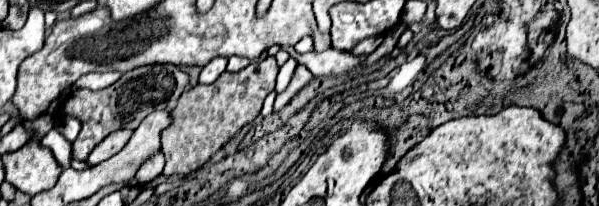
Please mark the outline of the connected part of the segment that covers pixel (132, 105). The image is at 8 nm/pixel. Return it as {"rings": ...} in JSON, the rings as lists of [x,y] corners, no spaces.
{"rings":[[[149,64],[149,66],[141,66],[141,68],[133,68],[131,72],[125,72],[115,84],[111,84],[109,88],[103,90],[73,90],[65,102],[61,104],[59,114],[67,116],[79,116],[83,128],[81,134],[78,134],[75,142],[73,143],[72,158],[77,160],[86,160],[89,152],[113,130],[121,128],[121,126],[131,126],[137,128],[139,122],[155,112],[165,108],[167,98],[175,96],[179,98],[179,94],[183,92],[183,88],[187,86],[189,76],[173,66],[173,64]]]}

